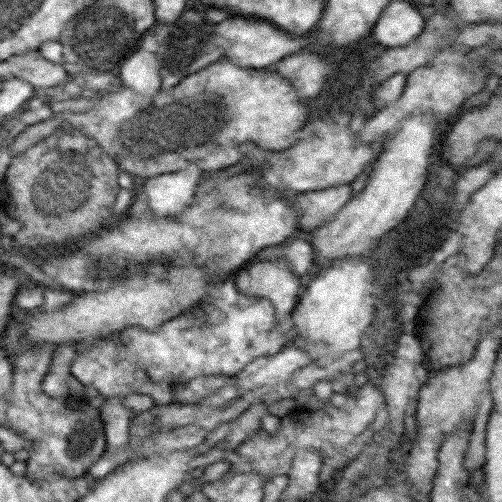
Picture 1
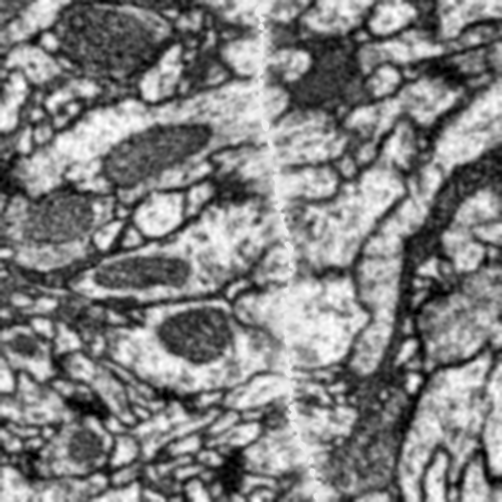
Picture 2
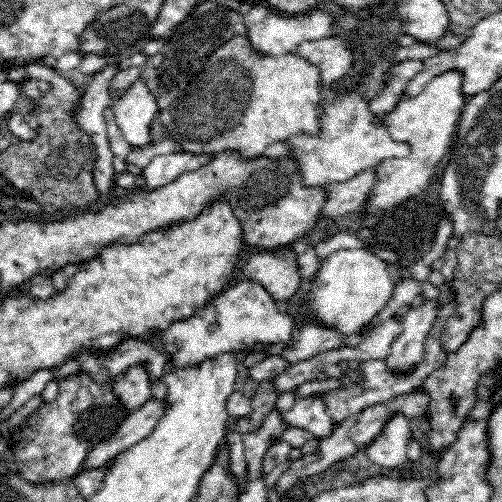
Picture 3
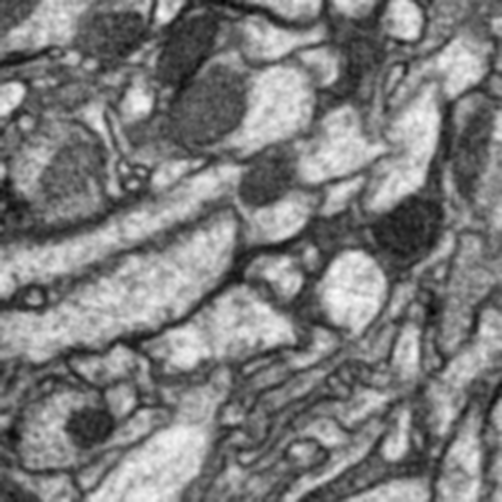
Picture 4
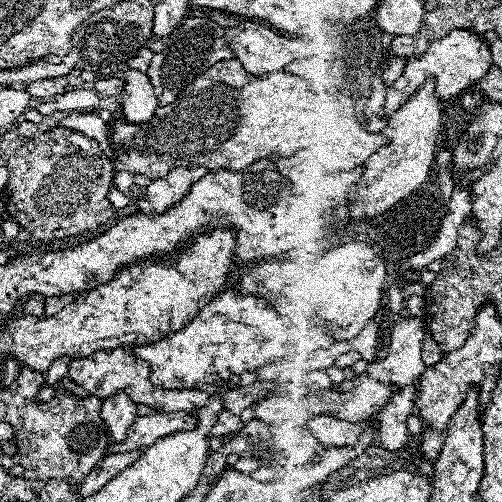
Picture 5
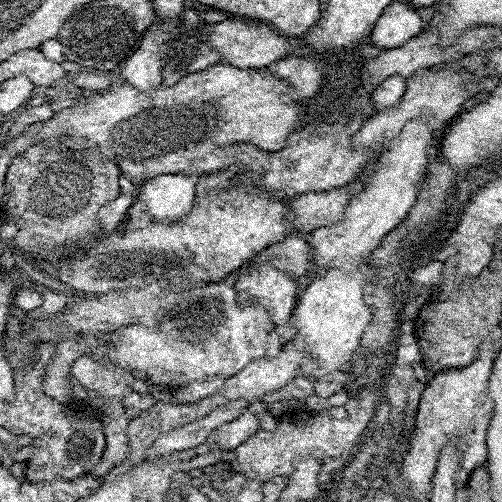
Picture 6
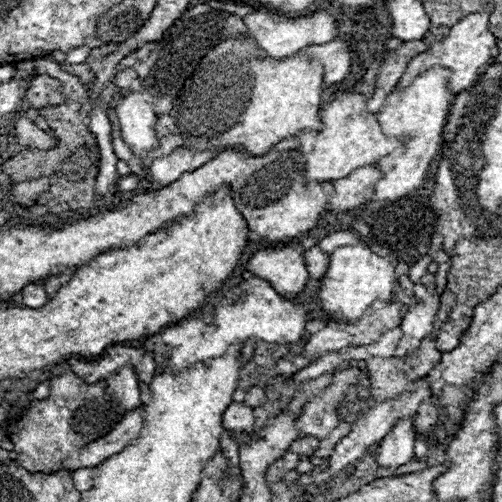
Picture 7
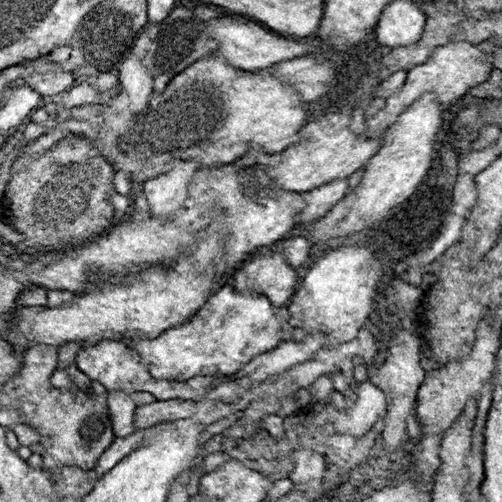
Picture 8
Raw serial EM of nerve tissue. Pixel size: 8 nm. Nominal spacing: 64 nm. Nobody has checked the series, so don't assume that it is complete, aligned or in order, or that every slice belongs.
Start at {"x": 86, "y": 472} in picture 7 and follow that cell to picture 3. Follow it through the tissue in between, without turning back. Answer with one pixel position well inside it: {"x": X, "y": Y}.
{"x": 89, "y": 483}

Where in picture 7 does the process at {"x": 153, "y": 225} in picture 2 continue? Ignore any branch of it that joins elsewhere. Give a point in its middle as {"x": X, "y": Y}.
{"x": 167, "y": 170}

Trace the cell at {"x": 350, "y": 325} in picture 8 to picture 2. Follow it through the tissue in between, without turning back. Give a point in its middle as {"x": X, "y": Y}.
{"x": 324, "y": 318}

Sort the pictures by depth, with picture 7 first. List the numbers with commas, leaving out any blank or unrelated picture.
7, 3, 4, 5, 8, 1, 6, 2

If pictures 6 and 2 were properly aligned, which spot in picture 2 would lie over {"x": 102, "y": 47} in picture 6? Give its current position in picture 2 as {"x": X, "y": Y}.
{"x": 110, "y": 53}

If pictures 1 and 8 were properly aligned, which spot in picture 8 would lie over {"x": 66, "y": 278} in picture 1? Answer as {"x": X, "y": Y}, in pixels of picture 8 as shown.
{"x": 67, "y": 281}

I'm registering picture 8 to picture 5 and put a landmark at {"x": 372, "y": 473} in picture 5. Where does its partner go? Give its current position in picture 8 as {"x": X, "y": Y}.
{"x": 375, "y": 485}

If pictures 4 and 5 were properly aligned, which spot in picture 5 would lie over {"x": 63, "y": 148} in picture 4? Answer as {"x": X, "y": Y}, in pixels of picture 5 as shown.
{"x": 63, "y": 156}

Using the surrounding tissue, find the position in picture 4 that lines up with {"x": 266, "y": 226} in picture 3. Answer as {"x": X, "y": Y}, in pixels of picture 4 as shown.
{"x": 269, "y": 222}

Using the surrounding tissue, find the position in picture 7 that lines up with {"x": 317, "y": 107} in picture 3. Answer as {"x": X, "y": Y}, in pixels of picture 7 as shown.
{"x": 317, "y": 109}

